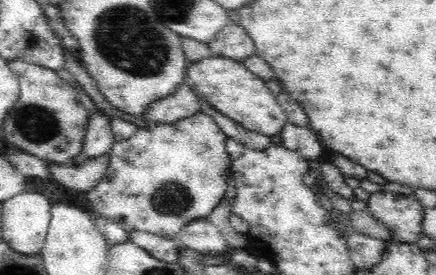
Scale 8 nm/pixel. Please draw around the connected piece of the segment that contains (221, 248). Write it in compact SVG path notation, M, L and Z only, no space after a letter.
M206 218L195 219L184 225L176 238L183 248L189 248L202 254L224 255L230 244L221 231Z

